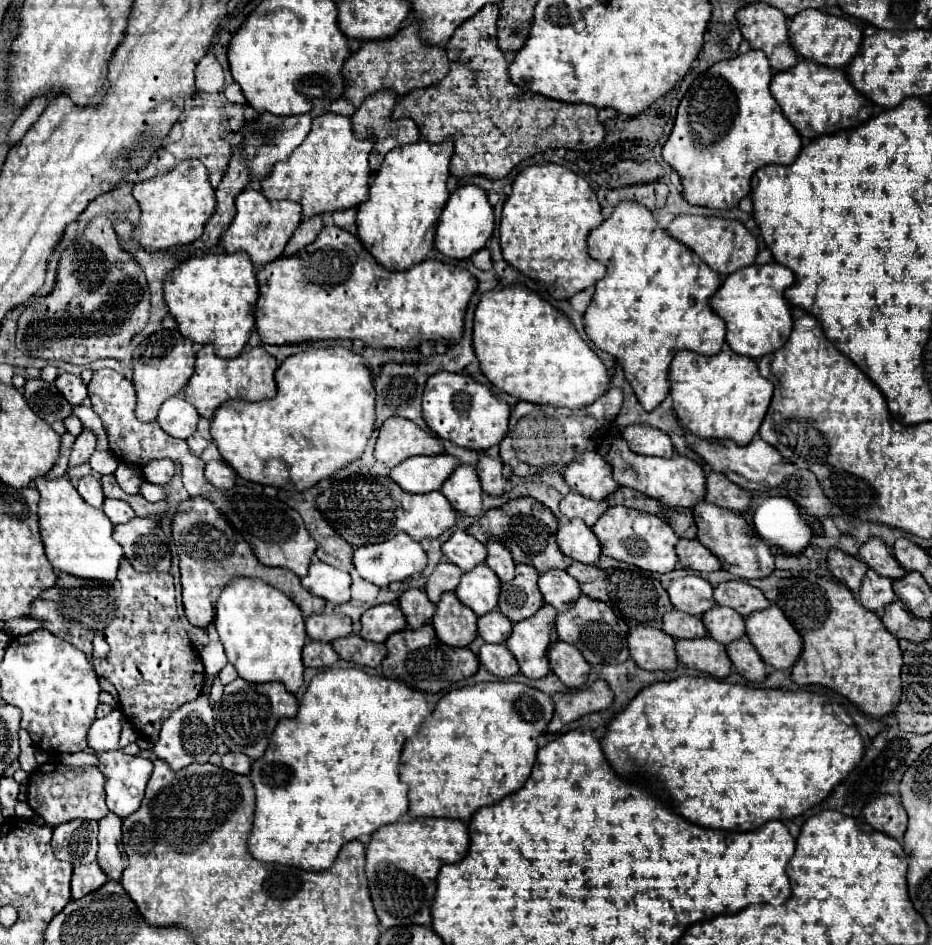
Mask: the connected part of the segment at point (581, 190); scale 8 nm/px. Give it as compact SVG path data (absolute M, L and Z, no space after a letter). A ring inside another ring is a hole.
M544 164L544 166L526 166L512 184L512 194L504 202L502 210L502 222L500 222L500 246L504 260L526 274L528 278L542 282L548 294L556 300L568 300L576 292L582 292L586 288L592 288L600 276L606 274L604 264L588 256L586 250L586 238L590 230L600 226L604 222L600 214L600 204L596 198L596 192L588 186L584 178L570 172L564 166L558 164Z

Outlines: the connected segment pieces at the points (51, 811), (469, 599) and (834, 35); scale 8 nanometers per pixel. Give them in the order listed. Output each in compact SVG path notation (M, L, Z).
M42 764L28 778L28 804L30 808L44 818L46 824L58 826L72 818L100 820L108 814L104 802L104 776L96 766L66 766L66 764Z
M480 564L462 576L456 596L478 616L484 616L498 604L500 578L486 564Z
M802 10L790 20L788 28L790 46L806 60L816 60L816 64L824 64L828 68L846 68L852 56L858 52L862 42L862 30L846 18L830 16L820 10Z

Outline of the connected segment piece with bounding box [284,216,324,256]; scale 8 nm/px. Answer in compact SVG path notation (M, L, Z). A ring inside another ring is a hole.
M312 216L312 218L304 220L304 222L296 228L294 236L290 238L290 242L288 242L286 250L284 250L284 256L292 256L292 254L296 254L300 248L304 248L306 244L310 244L310 242L320 234L322 226L324 226L322 216Z

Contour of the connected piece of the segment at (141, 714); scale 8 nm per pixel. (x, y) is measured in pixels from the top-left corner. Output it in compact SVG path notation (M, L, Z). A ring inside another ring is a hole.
M122 558L112 584L86 580L72 574L58 574L58 582L44 590L30 608L30 618L42 620L44 628L86 654L92 670L104 676L118 690L122 714L136 726L140 736L156 742L162 722L184 702L200 696L204 666L190 642L174 600L174 580L168 572L136 572ZM84 618L112 618L104 630L84 626ZM62 620L62 622L60 622ZM102 636L110 652L106 658L92 656L92 640Z

